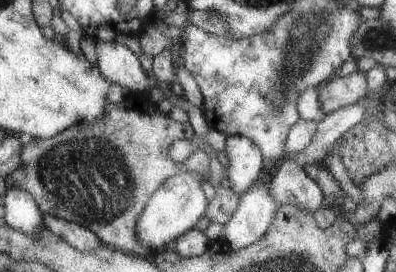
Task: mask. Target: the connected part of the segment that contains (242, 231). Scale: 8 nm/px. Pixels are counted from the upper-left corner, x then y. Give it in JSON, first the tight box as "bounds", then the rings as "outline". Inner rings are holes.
{"bounds":[222,178,280,250],"outline":[[[258,178],[240,195],[238,206],[222,225],[222,238],[232,250],[256,242],[268,228],[280,204],[268,192],[268,184]]]}

